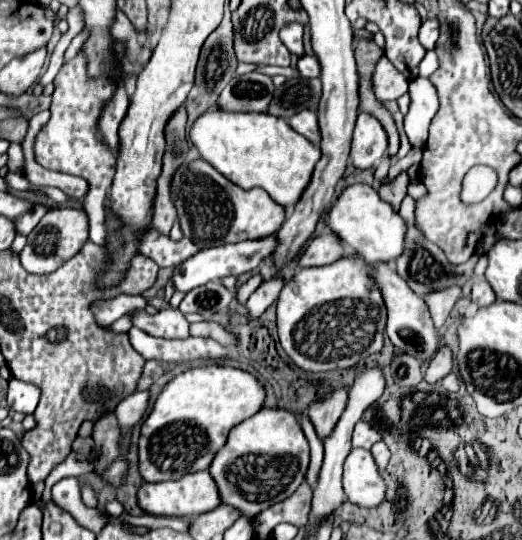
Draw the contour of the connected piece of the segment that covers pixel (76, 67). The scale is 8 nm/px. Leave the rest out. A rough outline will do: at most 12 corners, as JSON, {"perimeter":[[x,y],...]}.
{"perimeter":[[84,51],[54,79],[36,161],[84,177],[90,239],[106,241],[116,155],[98,119],[116,77],[90,77]]}

